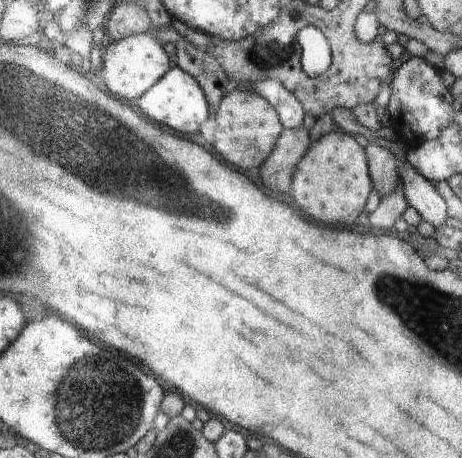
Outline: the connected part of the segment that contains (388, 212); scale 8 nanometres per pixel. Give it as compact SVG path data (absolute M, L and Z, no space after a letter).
M397 185L389 196L380 198L377 209L369 214L368 225L375 231L391 231L397 219L403 217L408 206L402 185Z

